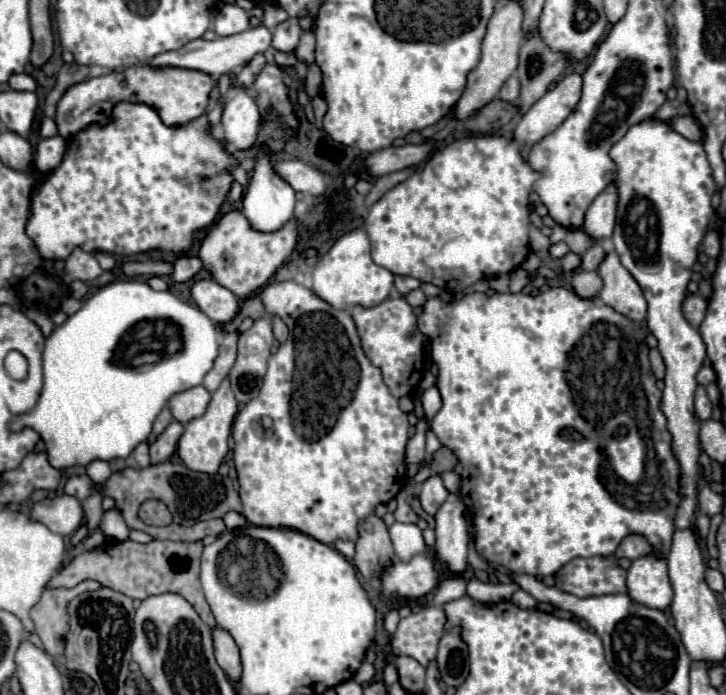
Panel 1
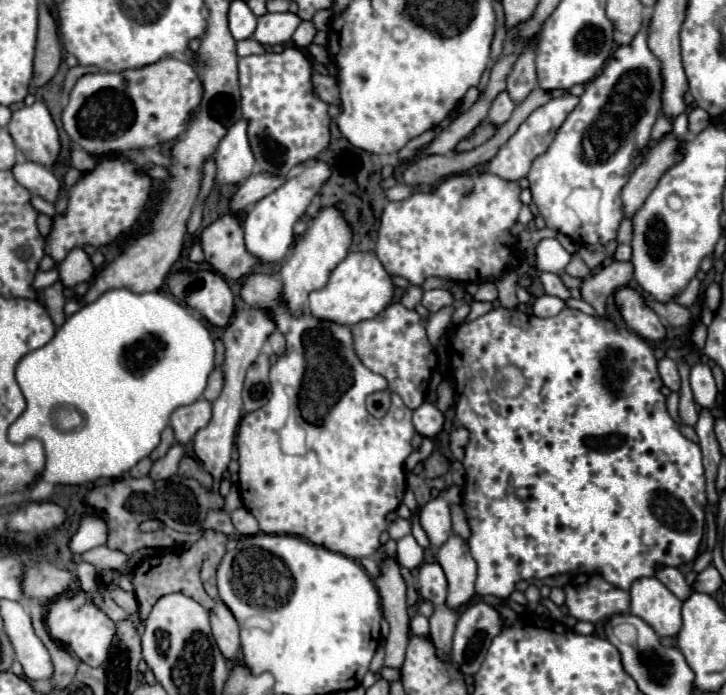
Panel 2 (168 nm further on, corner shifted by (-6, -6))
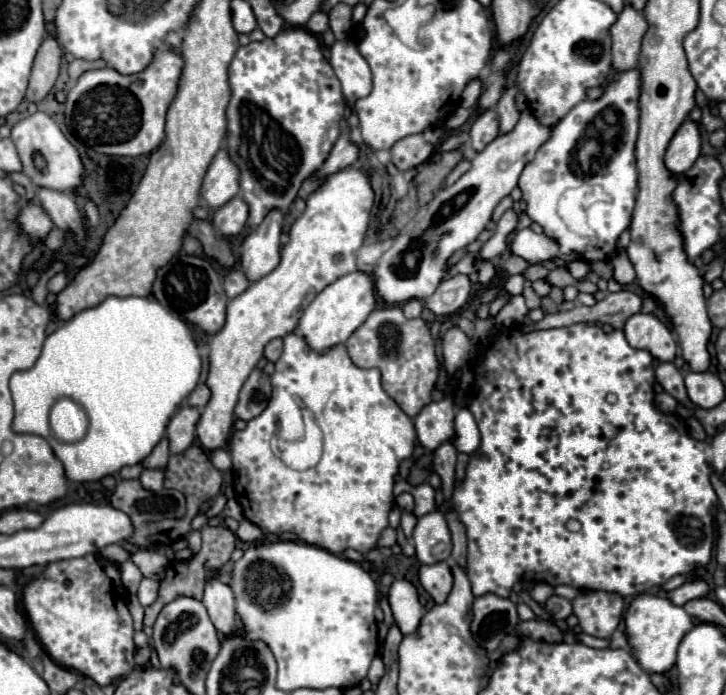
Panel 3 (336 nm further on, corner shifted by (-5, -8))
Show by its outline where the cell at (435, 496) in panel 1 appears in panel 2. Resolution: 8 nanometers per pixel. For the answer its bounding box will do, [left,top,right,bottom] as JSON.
[420,486,462,548]

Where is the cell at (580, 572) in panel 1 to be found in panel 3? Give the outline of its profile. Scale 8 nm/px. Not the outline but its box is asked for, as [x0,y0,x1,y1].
[573,592,623,638]

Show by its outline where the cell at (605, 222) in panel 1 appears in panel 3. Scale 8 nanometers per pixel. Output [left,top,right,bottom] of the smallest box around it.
[665,120,701,172]

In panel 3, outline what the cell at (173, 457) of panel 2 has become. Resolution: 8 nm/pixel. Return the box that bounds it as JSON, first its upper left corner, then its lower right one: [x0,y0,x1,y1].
[139,470,163,492]

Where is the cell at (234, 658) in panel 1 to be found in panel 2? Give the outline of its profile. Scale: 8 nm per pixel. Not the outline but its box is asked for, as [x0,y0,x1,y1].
[210,602,240,660]

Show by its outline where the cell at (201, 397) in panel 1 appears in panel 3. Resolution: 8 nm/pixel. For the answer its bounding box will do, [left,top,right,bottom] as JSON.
[167,406,199,454]

